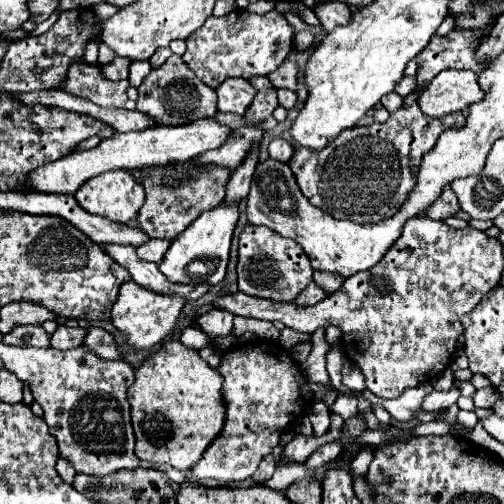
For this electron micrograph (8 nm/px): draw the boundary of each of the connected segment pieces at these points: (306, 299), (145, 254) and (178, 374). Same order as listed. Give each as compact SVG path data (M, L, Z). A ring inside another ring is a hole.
M312 281L312 283L298 295L298 299L296 299L294 303L300 305L300 307L306 307L306 305L316 305L316 303L320 303L320 301L326 299L326 297L328 297L328 293Z
M150 239L144 245L140 245L136 251L138 251L140 259L160 263L164 259L164 253L168 251L168 247L170 247L170 243L164 239Z
M180 341L164 343L136 369L136 381L128 389L128 399L136 433L136 457L168 463L182 473L190 473L190 467L200 461L224 425L222 375L196 349L184 347Z

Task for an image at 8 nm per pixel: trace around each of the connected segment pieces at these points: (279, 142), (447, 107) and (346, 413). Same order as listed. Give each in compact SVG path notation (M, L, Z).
M274 139L274 141L270 143L268 151L270 151L270 157L272 157L272 159L278 159L278 161L282 161L282 163L288 163L290 157L294 155L294 147L292 147L286 139Z
M442 71L420 93L420 109L430 117L442 117L452 111L464 111L484 99L474 71Z
M340 395L340 397L336 399L336 403L332 405L332 411L338 413L342 419L350 419L350 417L354 417L354 413L356 413L356 405L358 405L358 399L356 399L356 397Z

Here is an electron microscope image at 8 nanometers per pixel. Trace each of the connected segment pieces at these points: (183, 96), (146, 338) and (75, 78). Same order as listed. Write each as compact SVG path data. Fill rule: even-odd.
M172 55L162 67L152 69L150 75L138 87L136 111L146 113L156 121L156 125L186 125L204 117L214 117L216 91L202 83L182 61L180 55Z
M126 281L120 287L118 299L112 307L112 323L116 325L116 329L120 329L128 341L138 347L138 349L148 349L154 347L154 343L160 343L176 325L176 319L184 307L184 297L176 297L176 295L160 295L160 293L152 293L140 285L136 285L134 281Z
M84 61L70 65L68 79L62 83L62 89L102 107L124 107L128 99L128 81L106 81L98 65L88 65Z

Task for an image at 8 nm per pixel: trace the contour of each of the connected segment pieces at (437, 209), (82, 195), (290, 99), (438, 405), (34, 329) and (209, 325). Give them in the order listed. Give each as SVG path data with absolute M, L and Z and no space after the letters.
M446 187L444 193L440 195L440 199L428 209L426 215L428 215L430 219L442 221L442 219L446 219L446 217L452 217L456 211L460 211L460 205L458 205L458 201L456 201L456 195L454 195L454 191L452 191L450 187Z
M118 169L118 171L108 171L102 173L100 177L94 177L90 181L86 181L78 191L76 191L76 201L80 203L80 207L92 215L100 215L106 217L114 223L128 223L132 219L138 217L140 207L144 205L144 189L142 185L132 177L130 171L126 169Z
M278 89L278 99L280 99L280 105L284 109L292 109L298 101L298 95L294 91L288 91L288 89Z
M452 387L452 389L446 391L446 393L444 393L444 391L432 391L432 393L428 393L428 395L424 397L422 409L428 411L428 413L442 411L442 409L448 409L450 405L454 405L458 397L460 397L460 393L458 393L456 387Z
M42 325L14 327L8 335L4 335L2 341L6 345L16 345L16 347L40 347L40 349L50 347L50 335L42 329Z
M212 309L198 319L198 325L200 325L200 329L204 329L204 333L208 333L212 337L230 335L232 333L232 319L234 319L232 313L226 313L222 309Z

